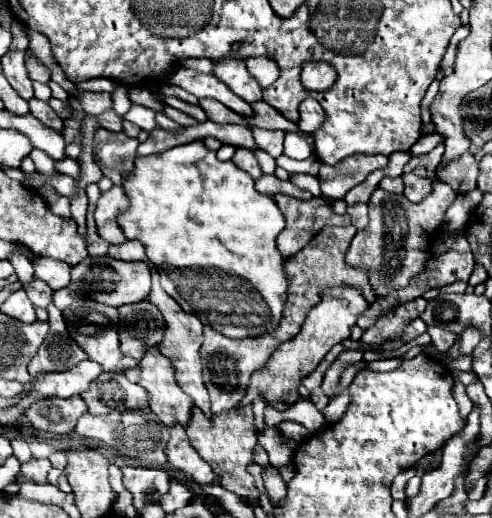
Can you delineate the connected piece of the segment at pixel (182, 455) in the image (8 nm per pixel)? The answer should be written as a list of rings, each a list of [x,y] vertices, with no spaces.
[[[176,424],[170,430],[170,440],[166,444],[166,458],[172,468],[192,476],[194,482],[198,484],[212,484],[216,480],[208,462],[204,462],[198,456],[198,452],[188,444],[188,438],[180,424]]]

